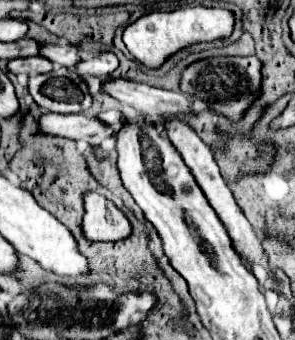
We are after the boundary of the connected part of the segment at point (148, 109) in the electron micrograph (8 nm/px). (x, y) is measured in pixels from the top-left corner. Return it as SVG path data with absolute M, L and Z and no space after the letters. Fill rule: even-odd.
M124 78L102 80L102 90L122 104L138 110L143 117L142 124L146 120L152 121L156 116L162 116L164 112L184 114L190 110L190 100L182 92L166 92Z

